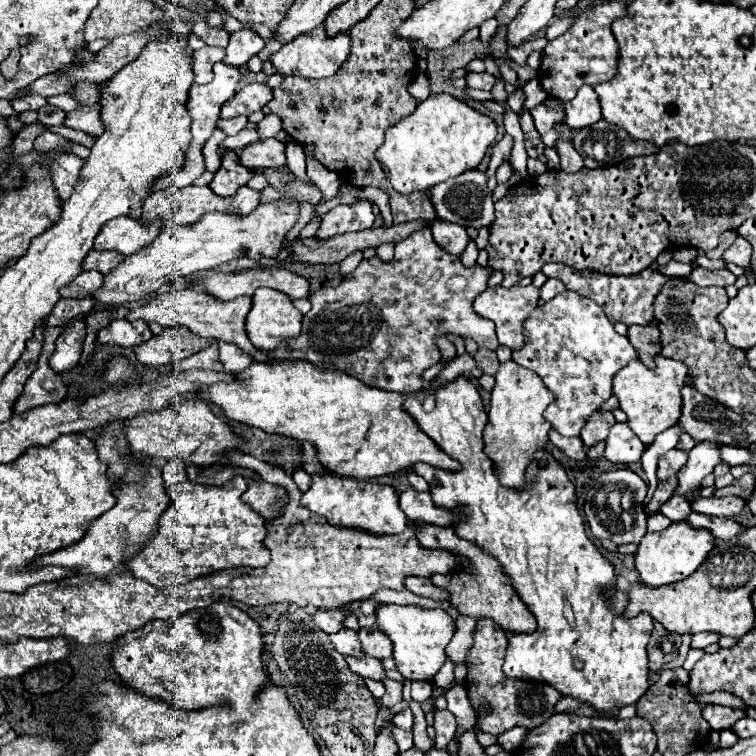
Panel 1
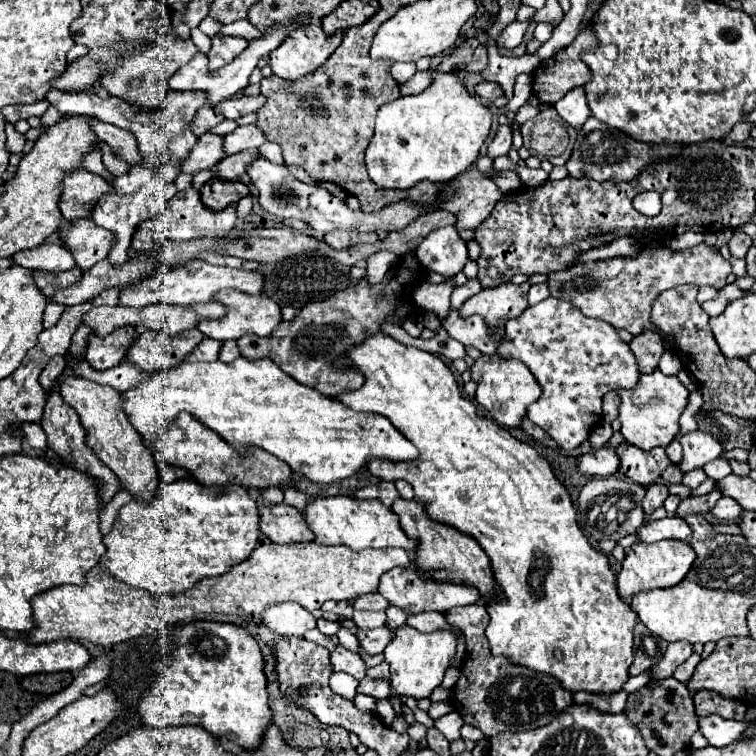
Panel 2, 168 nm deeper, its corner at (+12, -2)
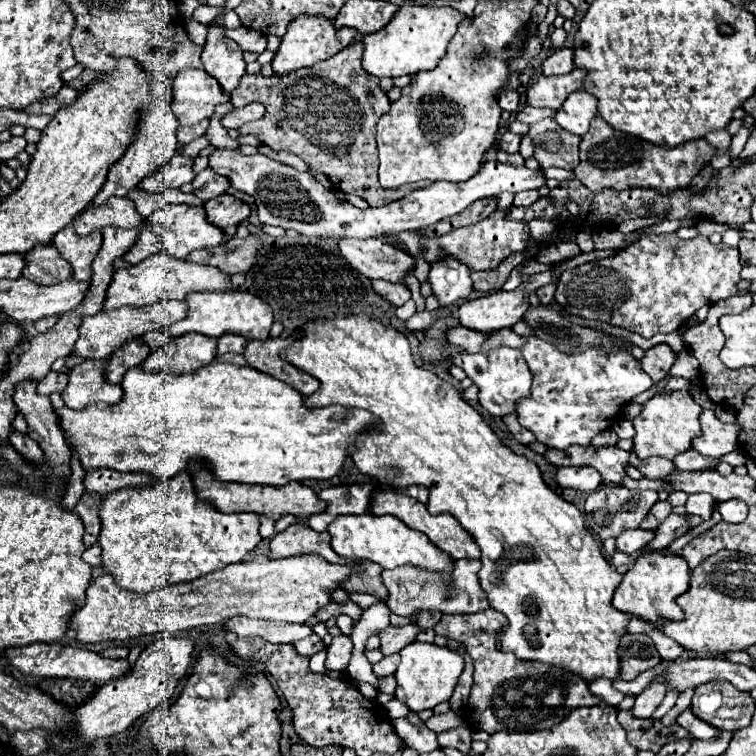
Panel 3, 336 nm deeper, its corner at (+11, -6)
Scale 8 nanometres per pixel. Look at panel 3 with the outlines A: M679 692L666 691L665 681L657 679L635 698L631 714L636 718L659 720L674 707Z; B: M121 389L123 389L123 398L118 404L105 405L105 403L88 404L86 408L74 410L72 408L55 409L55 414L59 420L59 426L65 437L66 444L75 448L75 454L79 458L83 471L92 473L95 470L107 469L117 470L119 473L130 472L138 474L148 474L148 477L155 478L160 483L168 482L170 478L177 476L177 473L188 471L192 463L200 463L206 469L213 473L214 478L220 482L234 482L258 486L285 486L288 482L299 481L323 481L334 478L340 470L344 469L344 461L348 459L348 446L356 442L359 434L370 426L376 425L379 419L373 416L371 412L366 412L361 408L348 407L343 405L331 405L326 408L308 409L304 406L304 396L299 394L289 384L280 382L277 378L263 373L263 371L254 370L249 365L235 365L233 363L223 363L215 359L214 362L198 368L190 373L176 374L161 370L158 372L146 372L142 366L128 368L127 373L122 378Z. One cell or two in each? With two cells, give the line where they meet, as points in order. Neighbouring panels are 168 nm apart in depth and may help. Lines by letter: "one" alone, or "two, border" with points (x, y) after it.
A: two, border (666, 691), (650, 714), (651, 717)
B: one

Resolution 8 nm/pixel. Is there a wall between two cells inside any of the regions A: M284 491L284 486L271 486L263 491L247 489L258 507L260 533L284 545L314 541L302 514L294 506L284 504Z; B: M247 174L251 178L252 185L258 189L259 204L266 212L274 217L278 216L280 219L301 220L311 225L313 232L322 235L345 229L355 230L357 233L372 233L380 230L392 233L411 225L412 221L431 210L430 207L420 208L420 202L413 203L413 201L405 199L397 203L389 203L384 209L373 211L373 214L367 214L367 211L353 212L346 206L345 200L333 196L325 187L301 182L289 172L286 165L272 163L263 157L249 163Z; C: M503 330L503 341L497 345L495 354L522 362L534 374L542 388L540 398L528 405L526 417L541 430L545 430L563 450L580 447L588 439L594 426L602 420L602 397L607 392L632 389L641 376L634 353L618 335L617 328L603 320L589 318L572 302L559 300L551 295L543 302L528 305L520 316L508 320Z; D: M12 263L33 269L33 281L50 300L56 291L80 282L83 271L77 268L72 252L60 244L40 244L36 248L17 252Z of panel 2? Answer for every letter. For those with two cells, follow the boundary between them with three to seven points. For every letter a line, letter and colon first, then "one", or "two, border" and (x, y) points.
A: two, border (263, 491), (262, 498), (266, 502), (282, 502)
B: one
C: one
D: two, border (76, 267), (61, 271), (48, 271), (46, 269), (36, 269), (33, 271)

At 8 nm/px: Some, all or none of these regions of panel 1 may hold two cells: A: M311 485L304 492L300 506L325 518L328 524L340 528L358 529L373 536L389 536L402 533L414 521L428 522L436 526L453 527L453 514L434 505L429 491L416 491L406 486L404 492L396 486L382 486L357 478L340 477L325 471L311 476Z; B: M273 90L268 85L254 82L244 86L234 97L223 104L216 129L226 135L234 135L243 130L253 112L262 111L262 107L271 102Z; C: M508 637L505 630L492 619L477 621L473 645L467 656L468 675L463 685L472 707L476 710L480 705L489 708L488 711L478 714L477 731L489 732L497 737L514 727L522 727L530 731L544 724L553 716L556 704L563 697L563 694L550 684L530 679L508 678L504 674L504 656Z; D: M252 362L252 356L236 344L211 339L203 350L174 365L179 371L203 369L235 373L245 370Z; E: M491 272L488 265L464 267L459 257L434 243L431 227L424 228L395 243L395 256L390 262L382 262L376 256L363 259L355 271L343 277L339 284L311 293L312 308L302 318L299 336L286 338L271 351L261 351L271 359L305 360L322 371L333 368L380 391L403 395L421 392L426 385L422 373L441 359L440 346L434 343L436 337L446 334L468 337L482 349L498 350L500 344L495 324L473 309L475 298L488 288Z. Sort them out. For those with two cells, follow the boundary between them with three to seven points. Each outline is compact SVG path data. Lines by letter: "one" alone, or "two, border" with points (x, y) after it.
A: two, border (398, 490), (399, 507), (411, 522)
B: two, border (247, 116), (233, 117), (220, 117)
C: one
D: two, border (219, 341), (218, 358), (223, 370)
E: one

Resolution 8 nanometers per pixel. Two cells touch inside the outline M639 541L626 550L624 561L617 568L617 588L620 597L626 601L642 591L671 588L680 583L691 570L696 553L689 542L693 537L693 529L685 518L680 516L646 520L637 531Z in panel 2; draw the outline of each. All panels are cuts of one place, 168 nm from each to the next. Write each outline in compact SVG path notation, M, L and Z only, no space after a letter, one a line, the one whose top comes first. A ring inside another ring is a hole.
M680 516L660 518L658 520L646 520L637 531L640 542L656 543L669 539L688 540L693 537L693 529L685 518Z
M664 540L656 543L636 542L626 549L626 557L617 568L617 588L620 597L626 601L642 591L671 588L680 583L691 570L696 553L689 542L683 540Z

